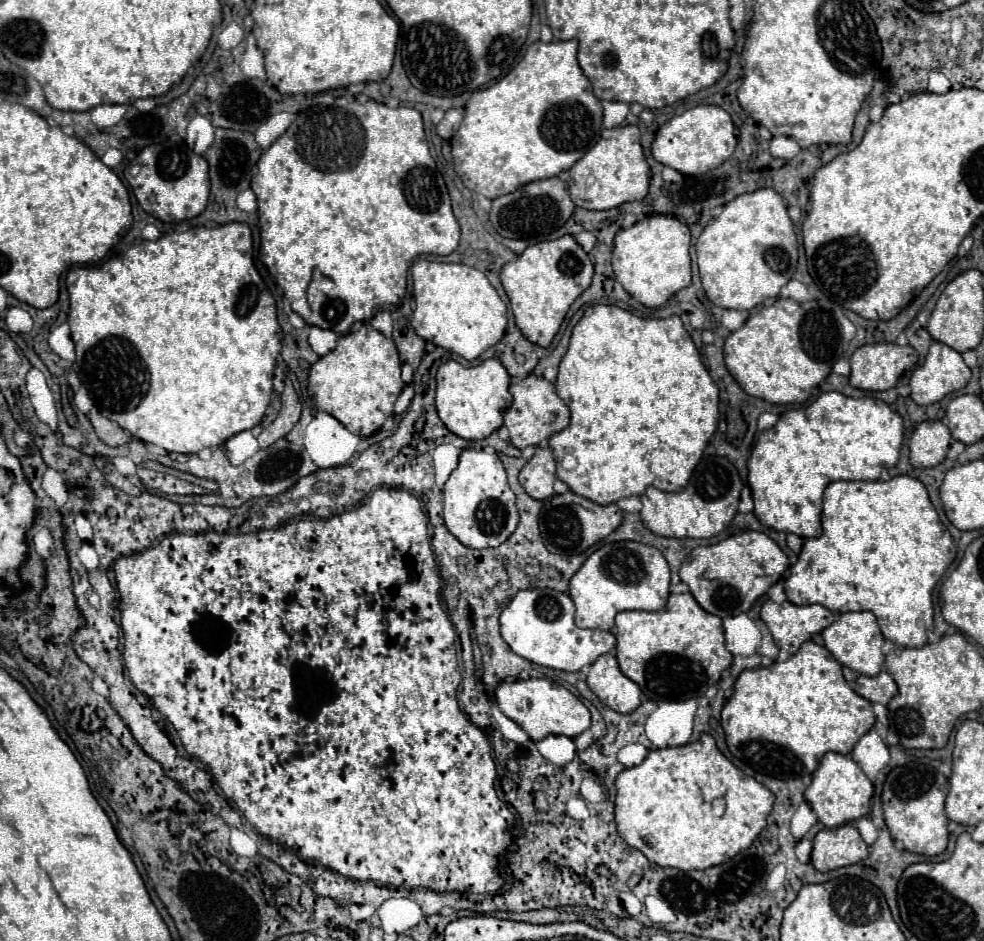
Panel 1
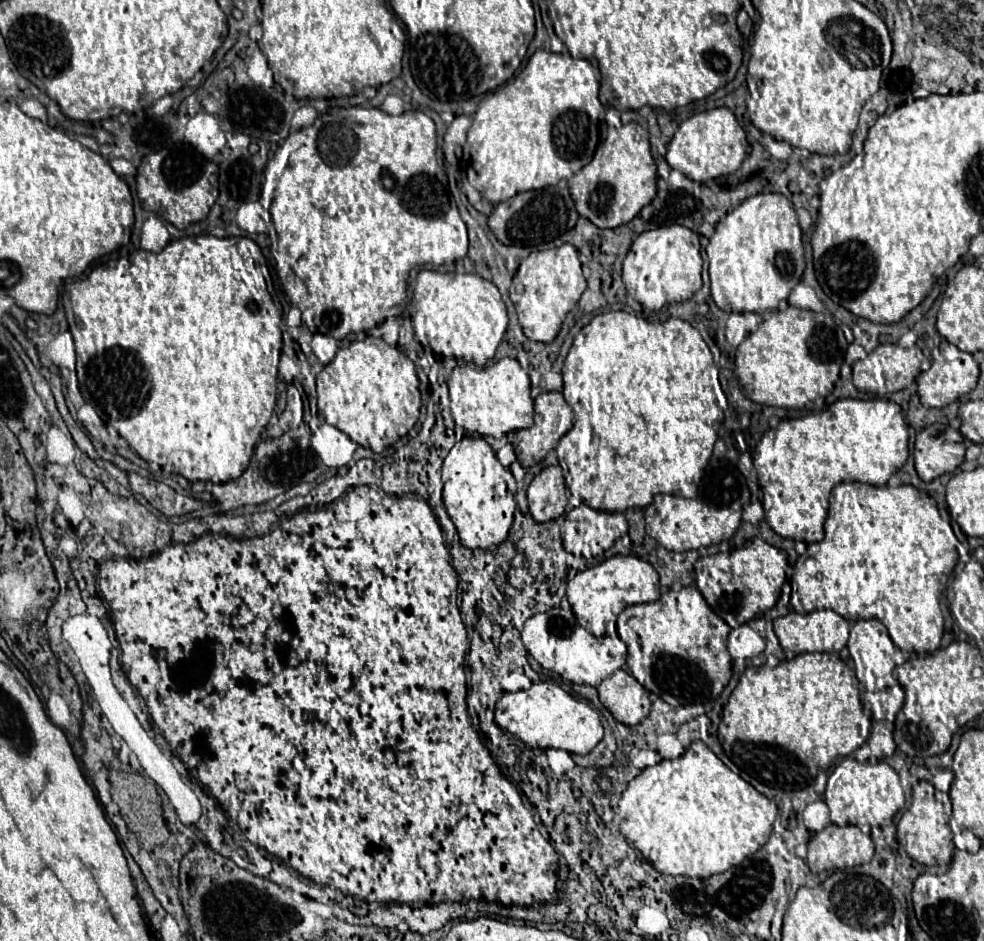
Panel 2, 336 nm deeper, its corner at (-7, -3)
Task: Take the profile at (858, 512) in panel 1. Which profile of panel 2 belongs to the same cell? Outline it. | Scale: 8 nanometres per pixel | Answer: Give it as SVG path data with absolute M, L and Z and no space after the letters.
M842 482L832 488L824 530L824 540L808 544L808 552L796 560L790 579L792 609L797 613L810 613L830 608L850 622L876 618L888 628L892 642L900 650L916 654L938 650L945 632L940 596L958 562L958 540L950 524L942 522L936 502L914 486L880 488L860 482Z

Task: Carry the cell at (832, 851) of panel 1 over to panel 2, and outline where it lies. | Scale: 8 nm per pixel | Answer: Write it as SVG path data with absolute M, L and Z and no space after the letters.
M828 824L808 842L808 868L812 874L822 870L848 868L870 862L874 856L872 838L862 834L858 826Z

